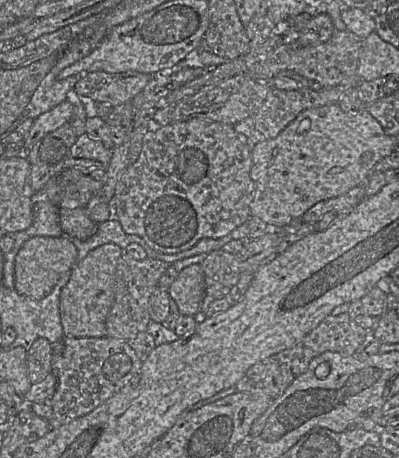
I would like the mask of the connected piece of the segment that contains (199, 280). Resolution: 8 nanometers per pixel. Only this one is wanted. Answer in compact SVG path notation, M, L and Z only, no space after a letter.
M193 264L181 270L168 291L181 315L201 316L205 294L205 277L201 265Z

